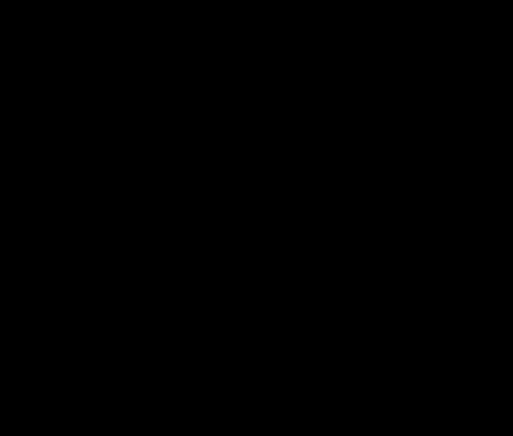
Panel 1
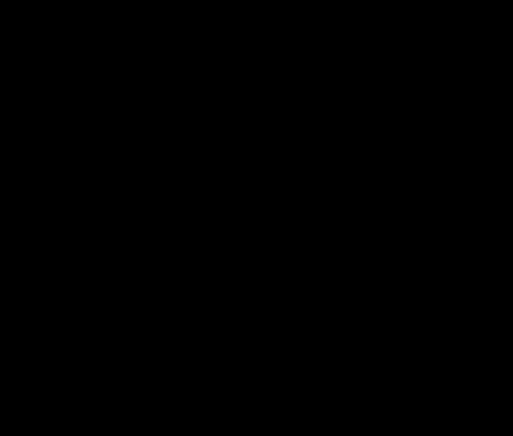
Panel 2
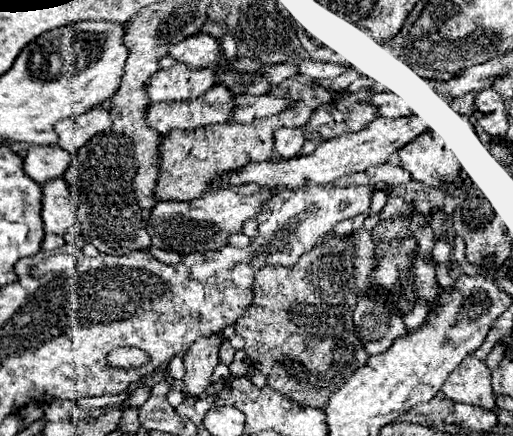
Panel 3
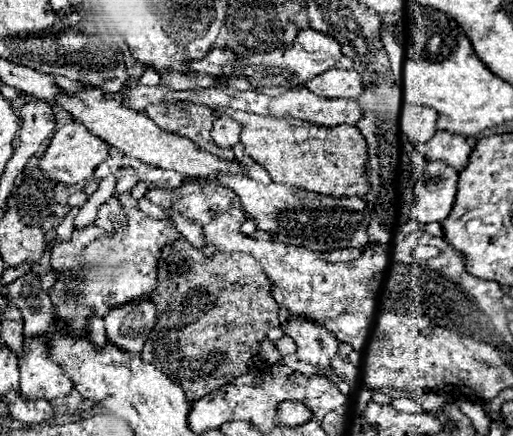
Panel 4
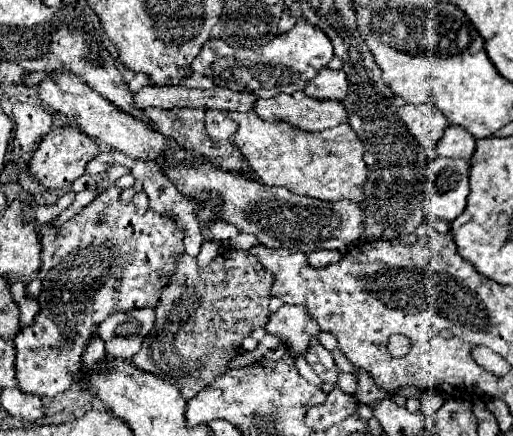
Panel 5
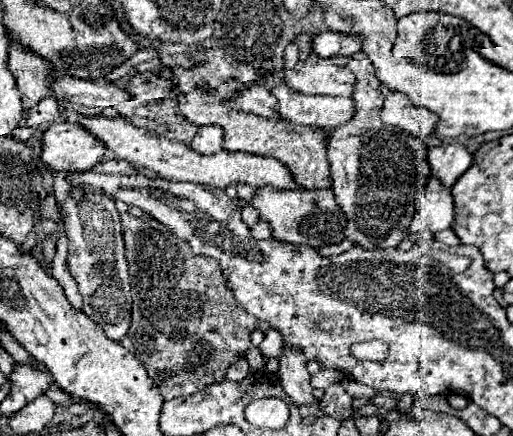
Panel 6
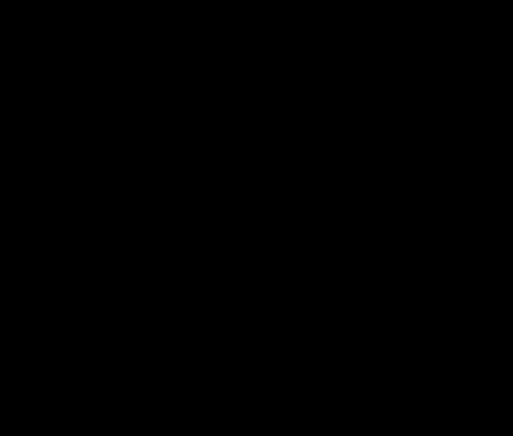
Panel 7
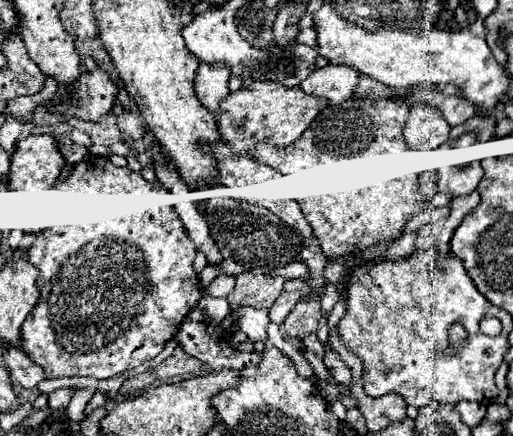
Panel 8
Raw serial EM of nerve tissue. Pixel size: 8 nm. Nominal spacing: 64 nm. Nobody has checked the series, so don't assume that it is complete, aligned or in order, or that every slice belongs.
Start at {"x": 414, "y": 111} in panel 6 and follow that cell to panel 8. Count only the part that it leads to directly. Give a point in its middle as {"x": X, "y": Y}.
{"x": 425, "y": 128}

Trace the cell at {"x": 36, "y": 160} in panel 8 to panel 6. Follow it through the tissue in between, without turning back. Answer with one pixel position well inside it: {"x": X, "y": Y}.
{"x": 68, "y": 148}

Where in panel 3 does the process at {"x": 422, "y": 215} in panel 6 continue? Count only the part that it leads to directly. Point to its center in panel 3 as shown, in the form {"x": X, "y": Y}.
{"x": 59, "y": 208}

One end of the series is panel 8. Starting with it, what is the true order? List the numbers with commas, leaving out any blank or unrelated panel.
8, 5, 4, 3, 6

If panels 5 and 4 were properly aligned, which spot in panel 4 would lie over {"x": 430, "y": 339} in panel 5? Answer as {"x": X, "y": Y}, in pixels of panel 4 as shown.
{"x": 417, "y": 337}

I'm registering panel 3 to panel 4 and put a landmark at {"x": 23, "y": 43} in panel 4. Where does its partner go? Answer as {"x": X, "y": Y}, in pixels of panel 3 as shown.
{"x": 504, "y": 33}

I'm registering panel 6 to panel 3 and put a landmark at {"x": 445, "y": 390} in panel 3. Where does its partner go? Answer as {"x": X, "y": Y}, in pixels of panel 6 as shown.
{"x": 52, "y": 387}

